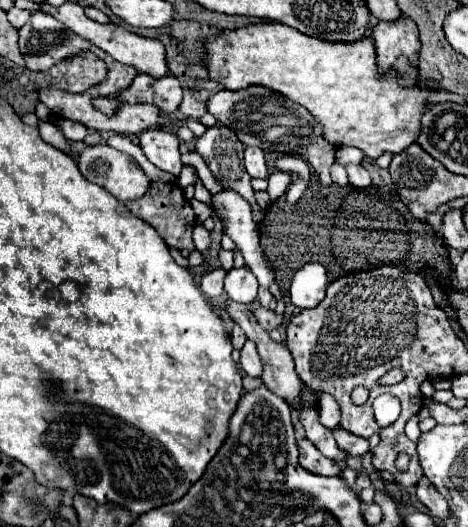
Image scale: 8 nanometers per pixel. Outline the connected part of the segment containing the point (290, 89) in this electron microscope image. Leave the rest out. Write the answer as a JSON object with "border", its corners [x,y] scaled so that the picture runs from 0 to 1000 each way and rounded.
{"border":[[[549,44],[442,74],[442,101],[447,101],[442,127],[451,150],[468,154],[481,169],[566,161],[575,169],[613,180],[622,192],[635,192],[647,203],[656,203],[665,218],[682,226],[682,233],[690,233],[694,245],[690,256],[699,252],[699,264],[707,264],[707,271],[720,271],[720,279],[750,275],[771,283],[784,298],[806,302],[823,287],[848,294],[853,287],[887,271],[891,260],[900,256],[900,222],[917,207],[912,188],[925,169],[904,165],[900,157],[861,165],[853,157],[857,146],[844,131],[814,139],[806,127],[806,97],[797,70],[776,70],[750,82],[724,82],[724,78],[712,82],[647,66],[605,44]]]}

